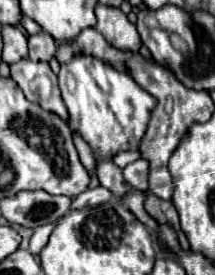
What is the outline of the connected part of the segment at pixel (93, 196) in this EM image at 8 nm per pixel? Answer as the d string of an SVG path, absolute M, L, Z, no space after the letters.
M97 186L97 188L93 188L93 190L85 190L83 194L75 196L75 198L73 198L73 204L71 204L71 208L99 206L99 204L103 204L103 202L109 202L109 200L111 200L111 196L113 196L113 194L111 194L107 188L103 188L103 186Z

